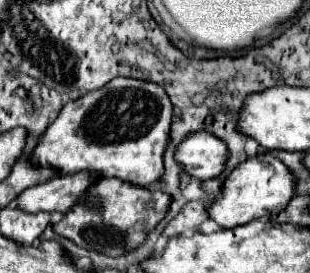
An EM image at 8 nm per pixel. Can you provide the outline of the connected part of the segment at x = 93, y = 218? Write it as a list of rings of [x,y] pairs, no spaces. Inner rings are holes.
[[[101,179],[89,187],[85,201],[71,207],[63,215],[63,219],[53,225],[53,231],[57,235],[63,235],[65,239],[71,239],[75,245],[83,249],[93,249],[109,257],[119,257],[137,249],[143,243],[147,231],[153,229],[165,217],[169,203],[171,197],[161,191],[133,187],[131,183],[125,183],[121,179]],[[87,201],[99,207],[93,209],[87,205]]]

